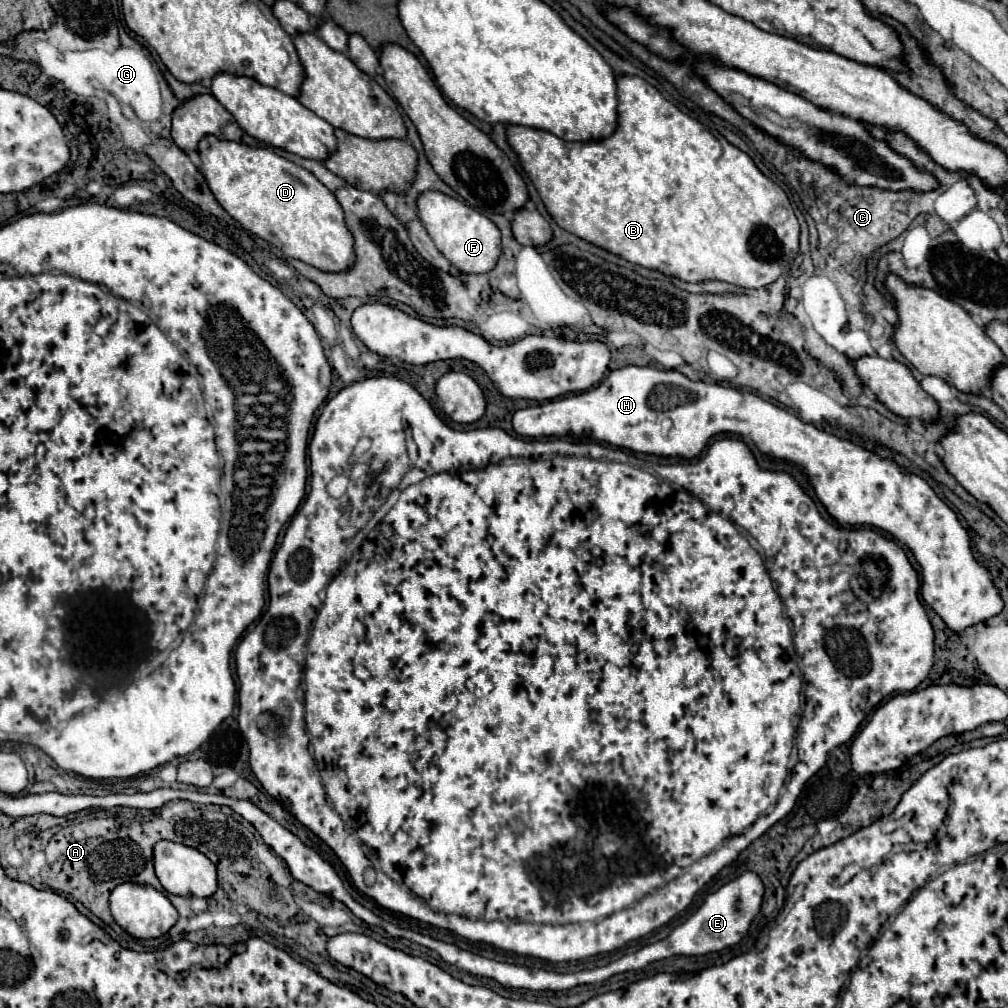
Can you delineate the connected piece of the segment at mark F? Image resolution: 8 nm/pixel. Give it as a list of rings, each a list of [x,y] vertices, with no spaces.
[[[424,192],[418,198],[418,218],[436,248],[444,254],[444,258],[448,258],[448,262],[452,262],[452,266],[456,266],[456,270],[464,274],[486,274],[494,270],[502,254],[502,234],[490,218],[476,212],[466,202],[442,192]]]

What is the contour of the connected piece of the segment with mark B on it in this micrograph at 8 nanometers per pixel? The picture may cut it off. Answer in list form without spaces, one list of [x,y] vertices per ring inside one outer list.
[[[618,76],[616,82],[618,82],[618,128],[606,140],[564,142],[544,130],[534,130],[534,128],[526,128],[526,126],[508,126],[508,142],[514,148],[514,152],[520,156],[520,162],[522,162],[526,174],[538,188],[538,194],[540,194],[542,202],[546,204],[548,212],[552,214],[552,218],[556,220],[556,224],[560,228],[564,228],[566,232],[570,232],[598,248],[604,248],[632,264],[638,264],[648,270],[660,270],[668,276],[676,276],[682,282],[720,280],[720,282],[728,282],[728,284],[734,284],[740,288],[764,288],[764,286],[776,282],[782,274],[786,274],[792,268],[794,258],[800,250],[800,222],[798,222],[784,190],[778,184],[774,184],[770,178],[766,178],[756,168],[756,164],[752,162],[752,158],[748,154],[744,154],[742,150],[732,146],[718,132],[708,132],[698,120],[680,112],[672,102],[668,102],[646,80],[642,80],[638,76]]]

